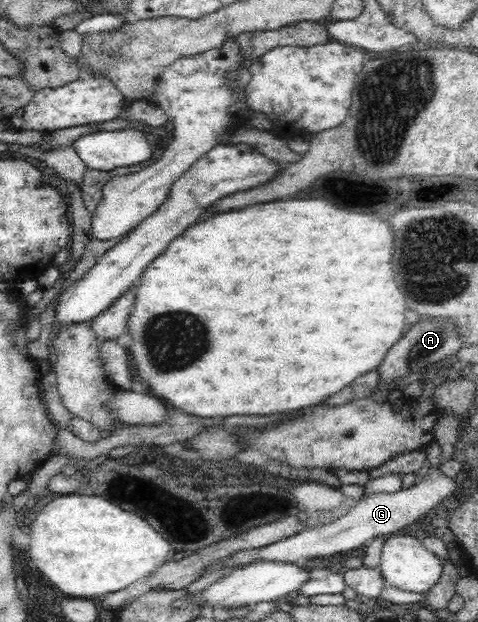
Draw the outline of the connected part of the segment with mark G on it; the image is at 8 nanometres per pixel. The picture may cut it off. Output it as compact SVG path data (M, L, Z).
M431 441L425 448L426 457L429 459L429 473L425 479L417 485L413 484L411 489L403 488L395 493L378 492L370 493L359 501L352 503L350 510L327 526L311 527L307 531L301 531L289 539L282 539L277 543L263 547L257 551L241 551L233 555L231 559L225 560L217 568L227 567L227 565L247 565L255 562L289 562L297 563L303 557L329 557L335 555L337 551L341 553L362 547L365 541L373 540L374 537L390 536L405 525L418 521L429 509L434 509L441 499L451 497L461 491L461 485L457 485L453 478L445 477L439 470L439 447L435 441Z

